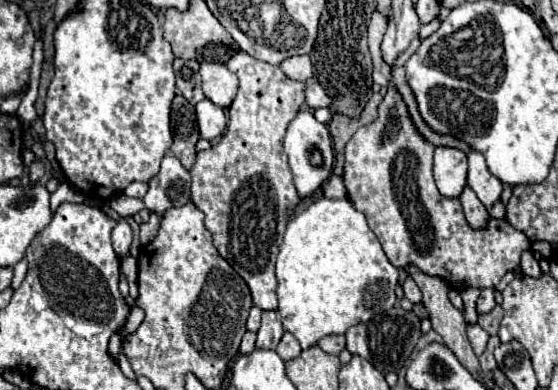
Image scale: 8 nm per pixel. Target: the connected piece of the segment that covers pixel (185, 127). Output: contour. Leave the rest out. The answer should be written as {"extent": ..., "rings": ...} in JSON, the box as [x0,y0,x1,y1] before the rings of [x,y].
{"extent":[170,94,200,170],"rings":[[[176,94],[172,102],[172,134],[174,142],[170,146],[170,152],[182,162],[186,170],[192,168],[194,156],[196,156],[196,142],[200,138],[198,124],[196,124],[196,112],[194,106],[182,96]]]}

